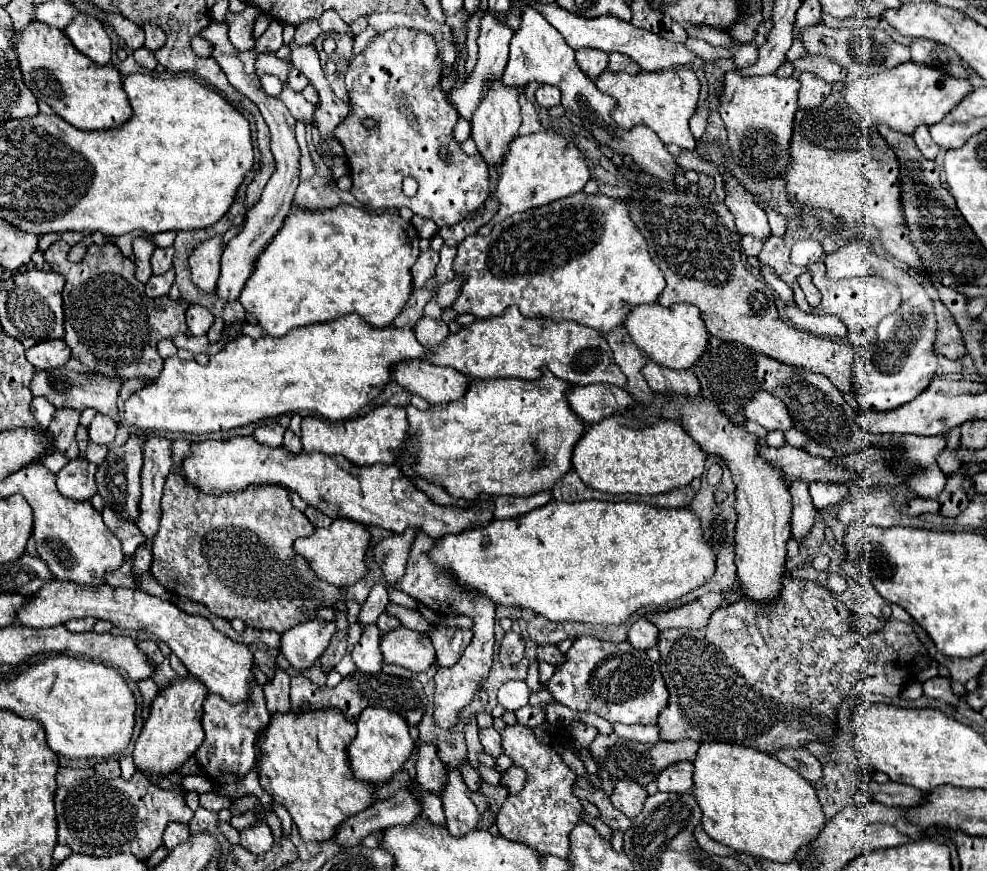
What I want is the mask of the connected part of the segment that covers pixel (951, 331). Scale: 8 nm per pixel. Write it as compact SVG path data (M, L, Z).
M940 300L935 302L934 308L937 310L935 352L941 354L941 356L947 356L951 360L963 358L967 354L965 346L963 346L963 336L961 336L961 330L957 328L957 324L955 324L951 312L947 310L944 304L941 304Z

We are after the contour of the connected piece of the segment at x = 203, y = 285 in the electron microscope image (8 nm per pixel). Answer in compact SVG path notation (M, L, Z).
M213 236L197 244L189 256L189 266L193 272L193 282L203 292L215 292L219 278L219 258L223 252L221 236Z

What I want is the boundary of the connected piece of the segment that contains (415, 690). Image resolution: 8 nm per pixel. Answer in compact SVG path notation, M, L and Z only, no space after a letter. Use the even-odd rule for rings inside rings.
M355 672L353 676L343 678L343 682L337 684L335 688L317 686L309 678L305 678L305 676L293 676L291 678L291 712L299 712L305 706L309 710L335 708L349 722L355 722L363 708L367 708L367 706L385 706L385 708L401 714L409 722L409 726L419 726L419 722L423 720L423 714L427 710L427 704L429 704L429 700L427 700L427 694L425 694L421 682L389 676L385 672L379 672L379 674Z

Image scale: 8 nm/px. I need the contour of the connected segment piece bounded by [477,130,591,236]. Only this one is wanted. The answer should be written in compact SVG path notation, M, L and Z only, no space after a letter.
M541 130L527 136L517 136L511 142L509 154L505 156L505 162L499 168L497 190L493 192L493 198L499 200L499 212L493 216L491 222L482 226L477 234L489 235L493 224L501 222L511 214L525 212L529 208L537 208L537 206L567 198L575 192L581 192L589 178L591 174L589 174L585 156L571 142L571 138L565 138L563 134L553 130Z

